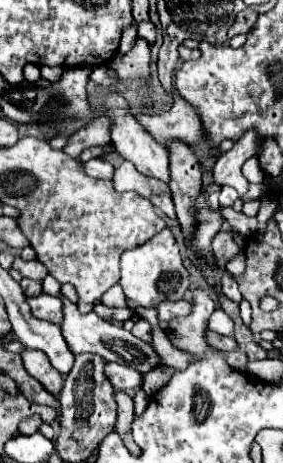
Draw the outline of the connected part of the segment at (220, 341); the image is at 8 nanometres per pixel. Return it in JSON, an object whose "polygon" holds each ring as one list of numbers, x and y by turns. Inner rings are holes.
{"polygon":[[205,332,205,338,209,340,209,344,213,344,213,348,219,348,219,350,225,350,225,352,237,350,237,342,233,338,227,338,227,336,221,336,221,334,215,334,215,332]]}

